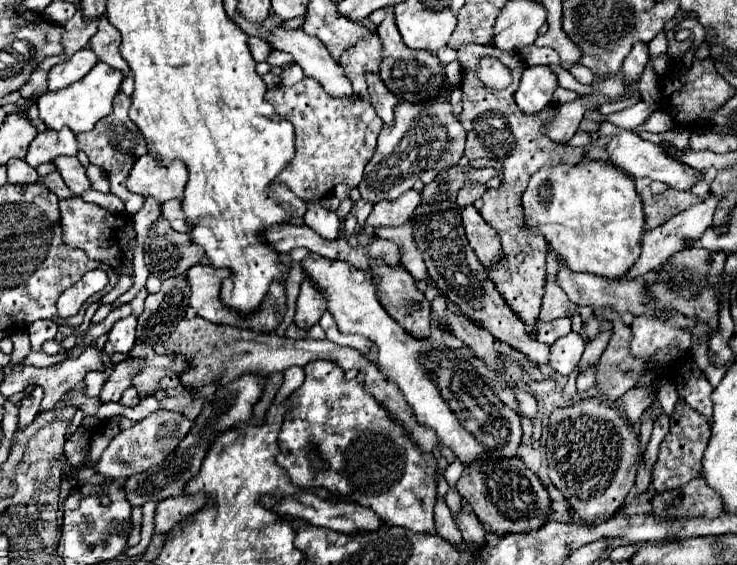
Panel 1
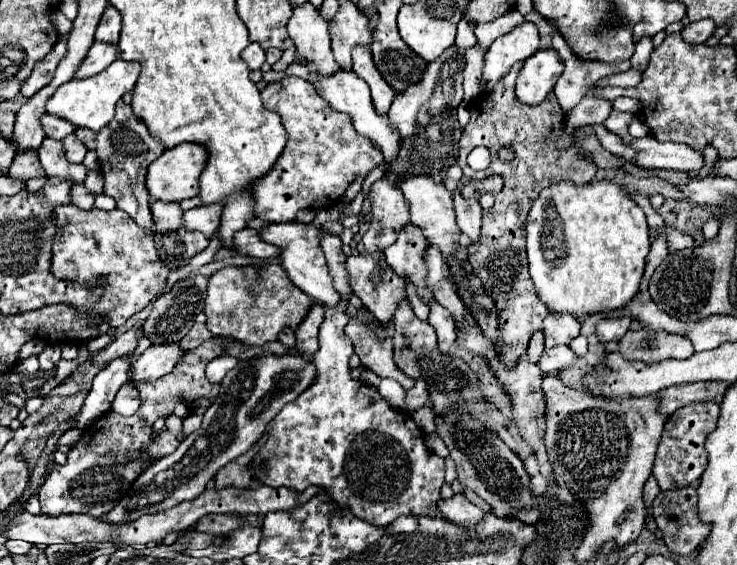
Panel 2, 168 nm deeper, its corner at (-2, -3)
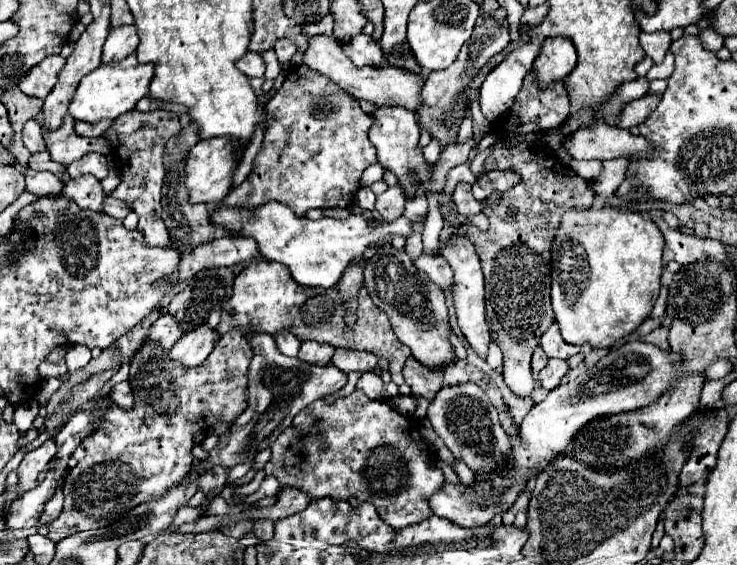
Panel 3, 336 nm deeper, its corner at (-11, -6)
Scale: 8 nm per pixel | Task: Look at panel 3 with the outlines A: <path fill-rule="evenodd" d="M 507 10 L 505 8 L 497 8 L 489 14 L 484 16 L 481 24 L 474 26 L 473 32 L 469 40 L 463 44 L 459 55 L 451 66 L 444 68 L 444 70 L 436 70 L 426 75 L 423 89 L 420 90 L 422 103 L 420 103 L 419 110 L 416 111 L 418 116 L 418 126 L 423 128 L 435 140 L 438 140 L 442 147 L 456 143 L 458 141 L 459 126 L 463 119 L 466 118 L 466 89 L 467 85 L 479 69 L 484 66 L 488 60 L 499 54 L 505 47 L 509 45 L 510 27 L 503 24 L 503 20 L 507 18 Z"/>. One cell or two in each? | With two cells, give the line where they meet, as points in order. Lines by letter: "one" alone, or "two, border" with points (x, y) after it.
A: one

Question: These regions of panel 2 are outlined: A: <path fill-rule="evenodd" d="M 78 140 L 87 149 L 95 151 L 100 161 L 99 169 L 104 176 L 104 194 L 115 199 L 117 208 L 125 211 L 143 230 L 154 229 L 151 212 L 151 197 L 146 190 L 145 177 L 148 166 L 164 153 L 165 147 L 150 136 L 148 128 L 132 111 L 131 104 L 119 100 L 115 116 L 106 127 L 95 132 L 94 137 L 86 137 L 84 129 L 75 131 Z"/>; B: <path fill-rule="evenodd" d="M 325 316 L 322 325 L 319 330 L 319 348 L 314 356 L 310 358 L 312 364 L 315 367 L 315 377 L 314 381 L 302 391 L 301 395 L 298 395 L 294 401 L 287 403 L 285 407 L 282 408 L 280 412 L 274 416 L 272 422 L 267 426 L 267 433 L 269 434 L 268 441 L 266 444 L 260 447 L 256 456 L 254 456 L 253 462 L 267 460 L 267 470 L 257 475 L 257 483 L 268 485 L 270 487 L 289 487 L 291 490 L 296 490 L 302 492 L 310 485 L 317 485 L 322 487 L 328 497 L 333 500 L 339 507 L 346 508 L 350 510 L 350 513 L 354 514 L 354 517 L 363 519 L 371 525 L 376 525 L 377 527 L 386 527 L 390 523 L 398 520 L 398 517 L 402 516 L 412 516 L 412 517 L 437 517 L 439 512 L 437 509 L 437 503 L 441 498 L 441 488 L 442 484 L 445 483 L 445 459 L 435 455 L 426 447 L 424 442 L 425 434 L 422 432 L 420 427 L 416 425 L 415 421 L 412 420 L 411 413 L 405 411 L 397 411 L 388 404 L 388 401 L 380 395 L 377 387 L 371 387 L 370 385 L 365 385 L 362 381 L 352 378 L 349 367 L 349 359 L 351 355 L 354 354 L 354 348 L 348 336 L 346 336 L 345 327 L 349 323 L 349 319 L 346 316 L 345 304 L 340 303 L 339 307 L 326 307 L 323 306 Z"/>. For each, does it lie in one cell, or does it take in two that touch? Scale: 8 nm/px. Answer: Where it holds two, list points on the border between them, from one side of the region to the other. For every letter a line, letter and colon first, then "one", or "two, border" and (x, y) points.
A: one
B: one

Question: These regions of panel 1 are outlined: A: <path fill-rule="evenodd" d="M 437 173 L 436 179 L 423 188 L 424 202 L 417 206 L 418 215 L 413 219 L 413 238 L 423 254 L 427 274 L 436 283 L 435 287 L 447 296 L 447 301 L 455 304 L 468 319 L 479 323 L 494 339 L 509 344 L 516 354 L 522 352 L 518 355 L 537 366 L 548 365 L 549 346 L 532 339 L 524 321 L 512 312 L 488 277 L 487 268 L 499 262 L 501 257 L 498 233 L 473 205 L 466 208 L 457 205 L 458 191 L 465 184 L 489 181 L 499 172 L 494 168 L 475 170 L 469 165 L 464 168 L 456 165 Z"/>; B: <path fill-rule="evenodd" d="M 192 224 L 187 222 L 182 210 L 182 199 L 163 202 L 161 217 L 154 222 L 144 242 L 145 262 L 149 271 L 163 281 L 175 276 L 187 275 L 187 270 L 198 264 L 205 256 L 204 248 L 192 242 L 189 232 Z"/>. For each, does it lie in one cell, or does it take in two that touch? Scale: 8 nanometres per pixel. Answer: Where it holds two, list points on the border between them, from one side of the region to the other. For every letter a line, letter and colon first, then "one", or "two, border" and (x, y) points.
A: two, border (461, 208), (459, 211), (460, 223), (463, 226), (465, 238), (476, 258), (486, 268)
B: two, border (161, 217), (178, 232), (188, 233)

